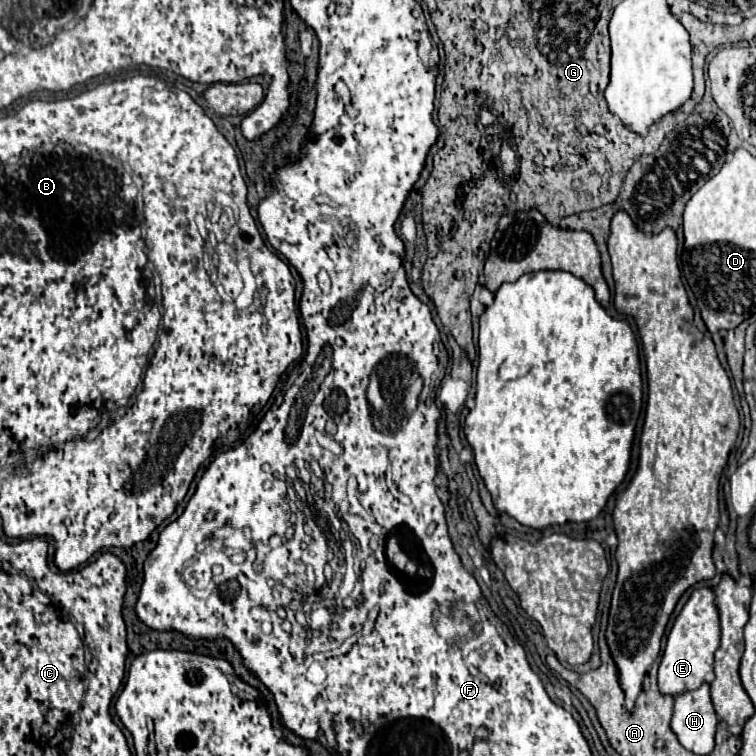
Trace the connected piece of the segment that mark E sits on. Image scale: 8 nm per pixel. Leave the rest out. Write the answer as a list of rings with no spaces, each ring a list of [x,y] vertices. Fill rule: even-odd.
[[[697,587],[689,595],[689,601],[677,615],[659,665],[659,689],[667,695],[679,695],[689,689],[697,689],[701,683],[713,681],[713,655],[719,647],[721,625],[719,611],[715,605],[715,593],[711,587]]]

